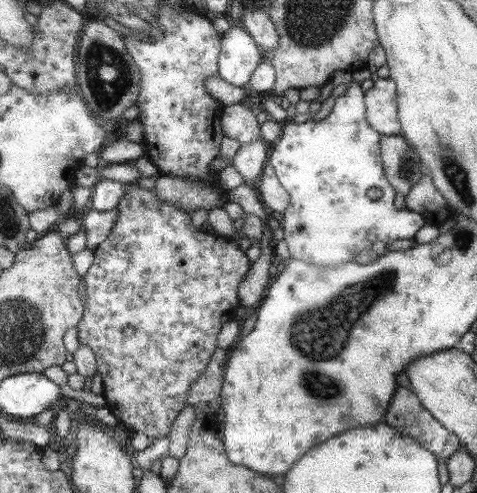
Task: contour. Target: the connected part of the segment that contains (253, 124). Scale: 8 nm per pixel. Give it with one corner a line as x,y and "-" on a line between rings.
242,103
223,107
222,125
225,137
248,144
261,138
260,122

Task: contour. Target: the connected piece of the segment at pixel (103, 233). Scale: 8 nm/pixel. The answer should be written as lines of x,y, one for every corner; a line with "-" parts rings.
96,209
87,212
80,218
82,230
87,233
88,247
92,251
97,251
101,244
110,238
116,224
120,218
120,209
102,212

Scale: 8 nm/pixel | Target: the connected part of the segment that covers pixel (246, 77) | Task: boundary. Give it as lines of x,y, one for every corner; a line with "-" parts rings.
234,23
222,38
218,74
234,87
247,87
256,67
265,61
263,52
248,31

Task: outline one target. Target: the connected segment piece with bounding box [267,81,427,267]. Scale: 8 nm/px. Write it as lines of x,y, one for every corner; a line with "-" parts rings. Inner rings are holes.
352,81
350,85
348,85
348,89
346,89
344,95
341,95
335,99
335,105
326,118
320,121
308,120
307,122
304,122
304,124
293,123
287,125
282,131
279,140
274,143
273,152
267,162
275,167
275,173
278,175
280,182
283,183
284,189
288,190
288,194
291,195
291,204
287,206
286,211
284,211
282,214
278,214
278,218
280,222
280,228
282,229
282,232
285,233
282,235
282,238
287,242
288,250
292,259
302,259
302,261
312,263
313,265
320,265
322,267
334,267
338,266
338,264
342,264
342,262
350,262
350,260
354,260
354,256
358,256
362,250
372,250
372,252
377,252
378,256
381,257
384,255
384,252
386,252
386,246
388,246
388,242
392,242
392,240
412,240
414,237
416,237
416,234
420,231
420,228
423,228
427,224
427,219
425,219
423,215
418,214
416,211
411,211
408,208
394,210
394,187
391,185
391,183
388,182
386,172
383,170
382,135
378,131
374,130
374,128
372,128
372,126
370,126
367,121
366,94
364,94
364,89
362,89
362,85
360,85
360,83
-
370,188
379,188
383,192
382,196
376,200
370,199
367,193

